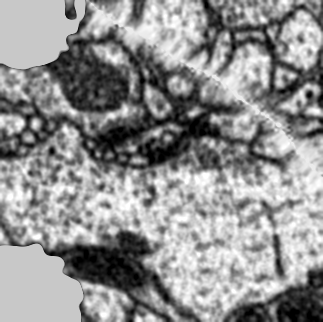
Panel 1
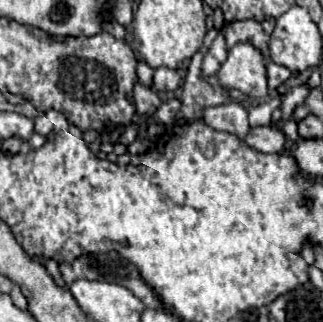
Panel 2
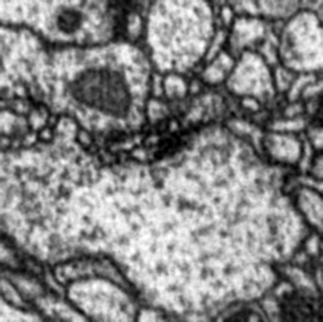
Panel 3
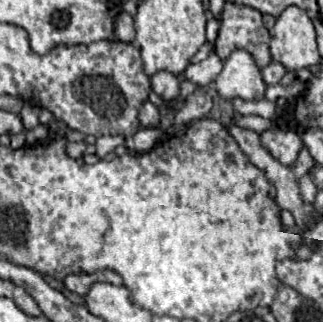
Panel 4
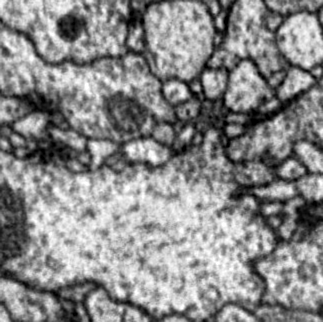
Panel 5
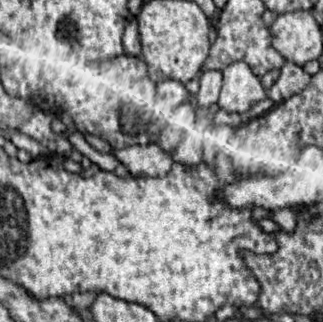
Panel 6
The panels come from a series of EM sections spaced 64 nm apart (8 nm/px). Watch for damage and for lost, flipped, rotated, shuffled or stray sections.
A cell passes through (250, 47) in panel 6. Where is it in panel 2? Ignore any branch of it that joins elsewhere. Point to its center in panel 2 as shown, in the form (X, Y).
(245, 31)

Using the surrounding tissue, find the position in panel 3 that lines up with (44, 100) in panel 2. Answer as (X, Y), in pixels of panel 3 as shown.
(53, 105)

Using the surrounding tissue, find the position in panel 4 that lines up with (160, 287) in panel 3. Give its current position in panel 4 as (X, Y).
(170, 290)

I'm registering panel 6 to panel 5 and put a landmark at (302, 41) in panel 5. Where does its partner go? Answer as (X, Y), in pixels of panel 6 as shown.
(298, 40)

